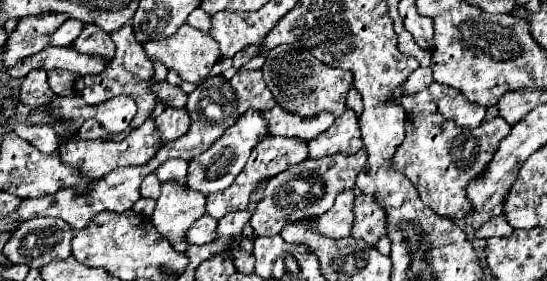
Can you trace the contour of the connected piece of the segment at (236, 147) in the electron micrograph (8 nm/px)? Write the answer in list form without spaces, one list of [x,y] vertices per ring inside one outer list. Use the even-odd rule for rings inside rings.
[[[249,109],[249,113],[243,113],[217,141],[215,145],[211,145],[207,149],[207,153],[201,153],[197,157],[193,157],[193,161],[189,161],[189,173],[187,173],[187,185],[191,189],[201,191],[203,195],[211,195],[217,191],[227,189],[235,175],[243,169],[251,149],[257,145],[257,141],[261,141],[267,135],[267,121],[263,119],[261,113]]]

